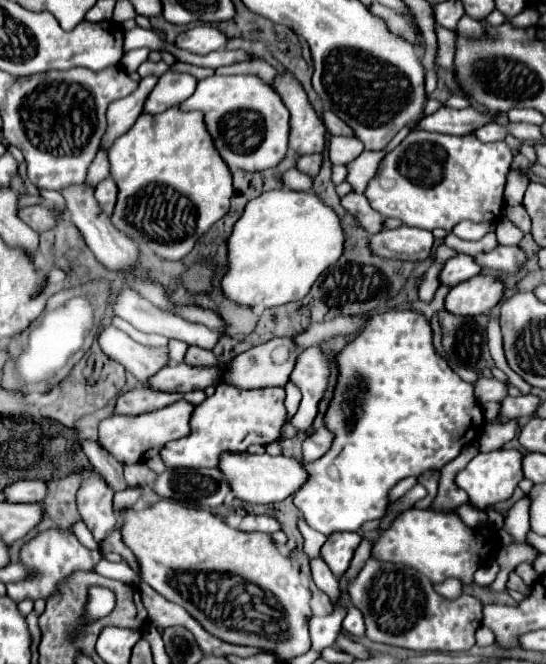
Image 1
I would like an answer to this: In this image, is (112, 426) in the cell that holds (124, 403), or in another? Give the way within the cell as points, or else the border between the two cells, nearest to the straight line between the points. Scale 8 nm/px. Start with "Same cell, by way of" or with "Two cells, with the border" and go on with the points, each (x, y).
Two cells, with the border (115, 414), (128, 416), (142, 415), (164, 409), (167, 405), (172, 405), (183, 399)

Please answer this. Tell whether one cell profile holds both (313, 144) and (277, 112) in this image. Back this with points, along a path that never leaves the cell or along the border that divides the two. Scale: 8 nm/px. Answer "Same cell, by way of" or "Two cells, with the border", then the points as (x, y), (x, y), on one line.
Two cells, with the border (272, 85), (281, 96), (285, 107), (287, 107), (290, 113), (288, 142), (290, 151)

